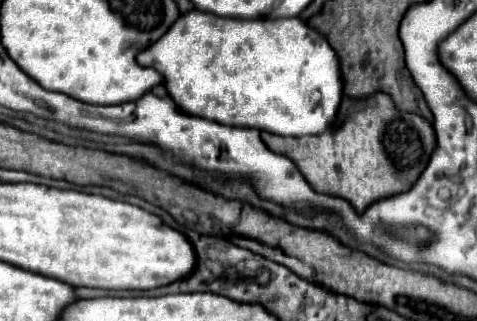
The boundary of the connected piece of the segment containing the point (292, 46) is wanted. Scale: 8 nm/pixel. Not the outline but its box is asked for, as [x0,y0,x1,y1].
[138,10,344,136]

